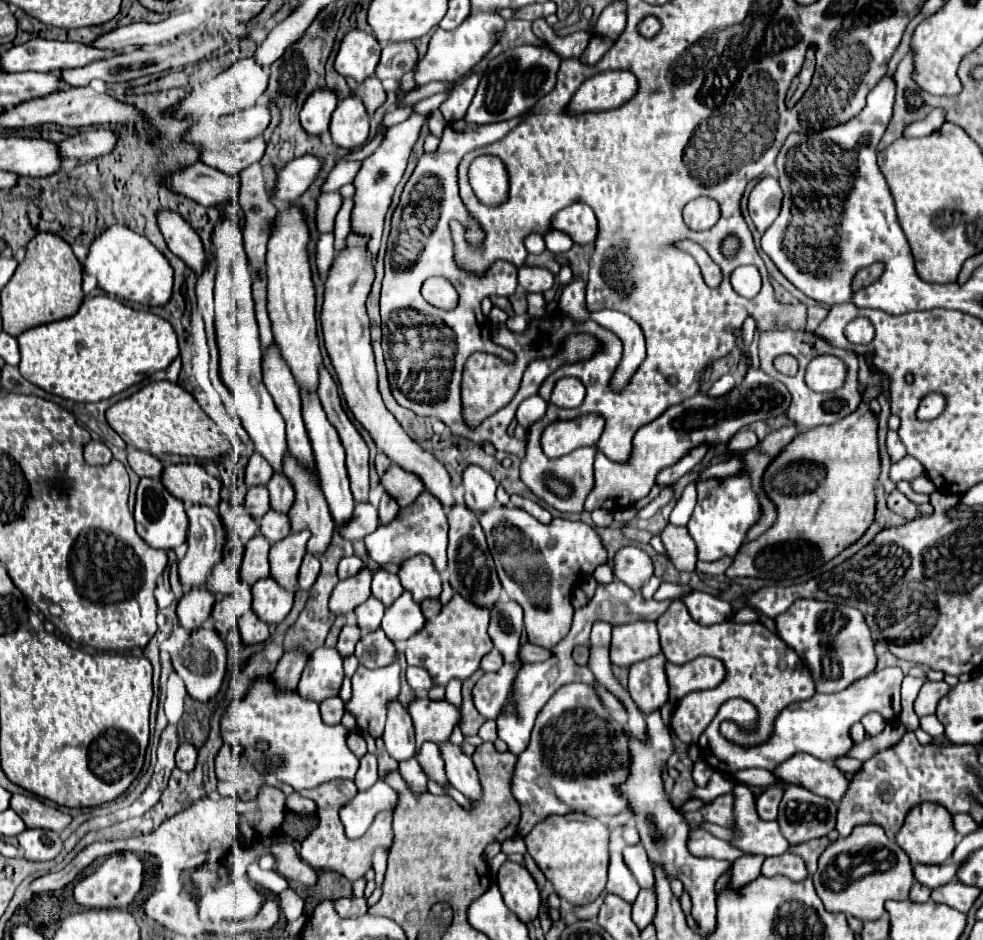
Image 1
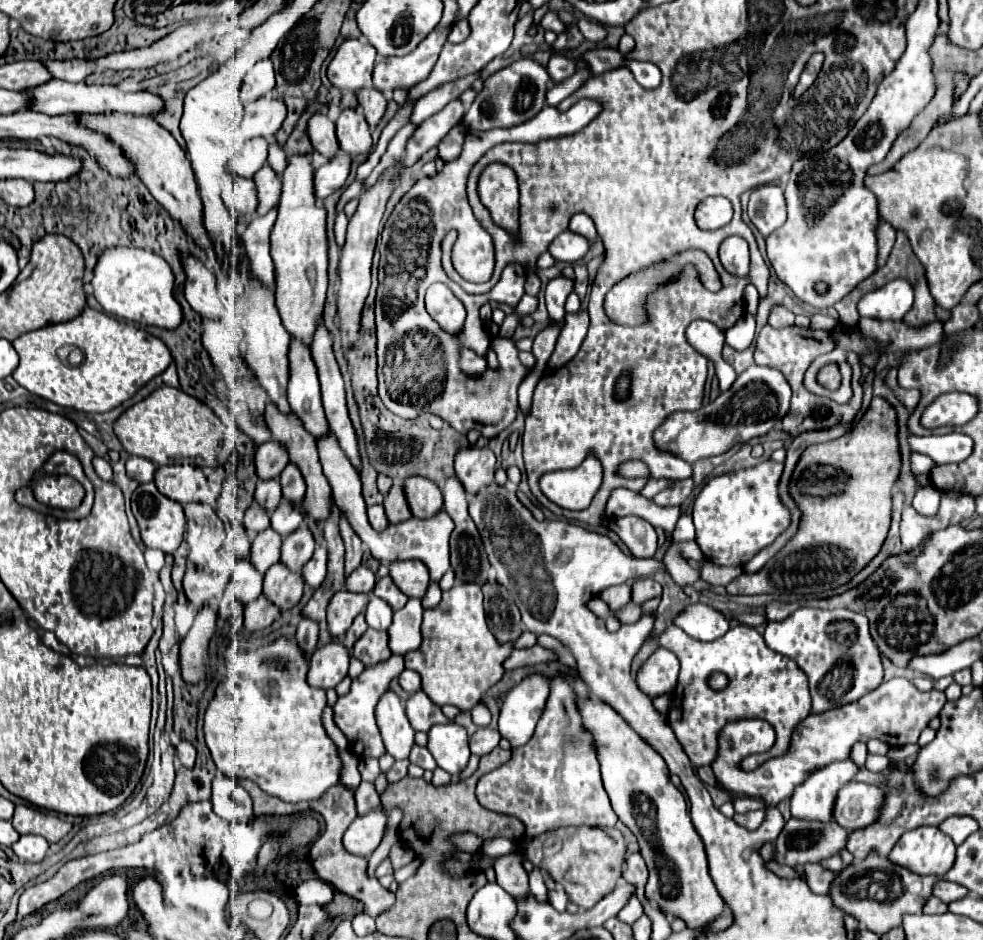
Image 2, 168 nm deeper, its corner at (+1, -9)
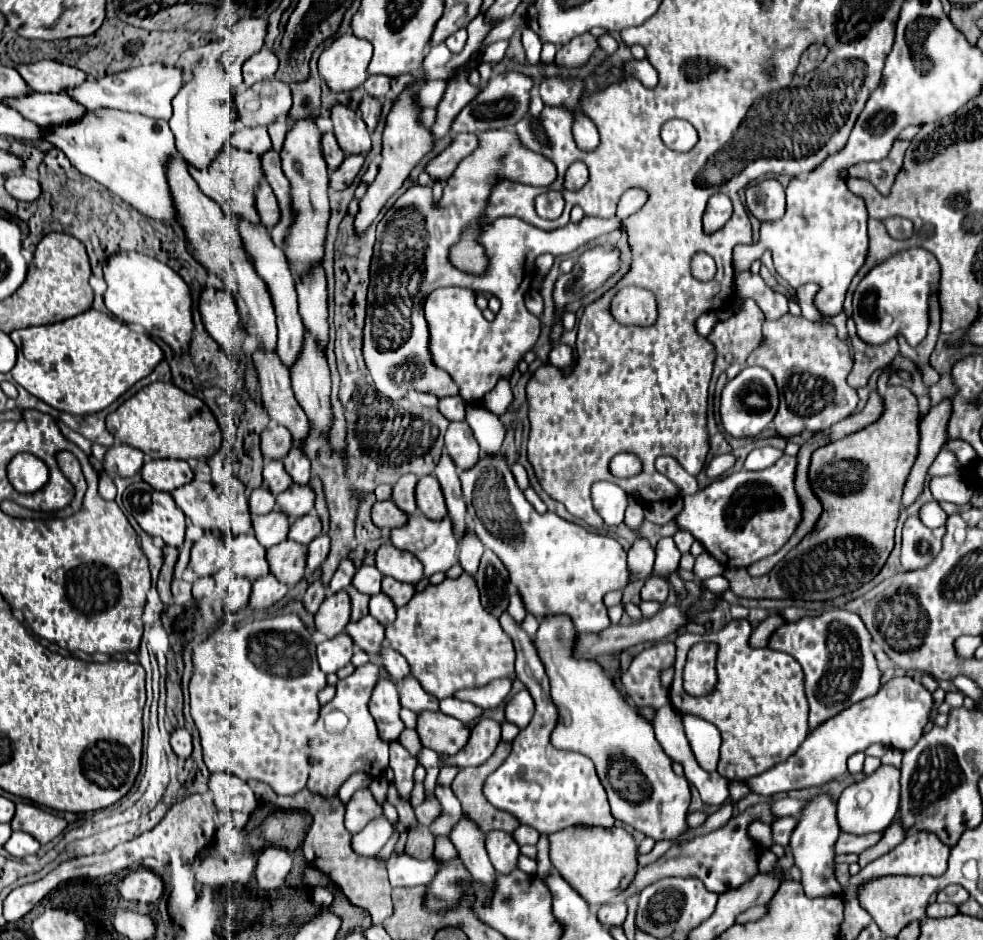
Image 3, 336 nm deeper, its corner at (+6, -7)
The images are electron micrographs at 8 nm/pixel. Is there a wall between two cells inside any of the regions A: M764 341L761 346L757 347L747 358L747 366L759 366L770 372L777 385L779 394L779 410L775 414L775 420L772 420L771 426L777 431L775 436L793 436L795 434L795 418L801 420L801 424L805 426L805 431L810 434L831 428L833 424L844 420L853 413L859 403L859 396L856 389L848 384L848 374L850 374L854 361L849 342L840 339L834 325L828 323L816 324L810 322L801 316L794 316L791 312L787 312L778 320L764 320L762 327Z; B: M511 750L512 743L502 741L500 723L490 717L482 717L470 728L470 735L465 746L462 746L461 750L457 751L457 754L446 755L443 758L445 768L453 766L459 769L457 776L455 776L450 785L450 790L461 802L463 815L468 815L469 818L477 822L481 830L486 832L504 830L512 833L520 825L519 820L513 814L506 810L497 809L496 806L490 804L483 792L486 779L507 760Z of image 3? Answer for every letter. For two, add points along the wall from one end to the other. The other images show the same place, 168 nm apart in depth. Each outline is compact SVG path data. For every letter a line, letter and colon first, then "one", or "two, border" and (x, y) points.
A: one
B: two, border (501, 741), (483, 764), (459, 770)

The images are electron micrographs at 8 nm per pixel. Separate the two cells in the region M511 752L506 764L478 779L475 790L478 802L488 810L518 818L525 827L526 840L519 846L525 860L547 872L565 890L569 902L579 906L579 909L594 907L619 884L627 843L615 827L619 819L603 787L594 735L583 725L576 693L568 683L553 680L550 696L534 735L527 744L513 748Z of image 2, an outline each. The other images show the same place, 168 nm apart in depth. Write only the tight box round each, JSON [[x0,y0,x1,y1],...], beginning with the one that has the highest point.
[[475,679,619,839],[519,826,627,909]]

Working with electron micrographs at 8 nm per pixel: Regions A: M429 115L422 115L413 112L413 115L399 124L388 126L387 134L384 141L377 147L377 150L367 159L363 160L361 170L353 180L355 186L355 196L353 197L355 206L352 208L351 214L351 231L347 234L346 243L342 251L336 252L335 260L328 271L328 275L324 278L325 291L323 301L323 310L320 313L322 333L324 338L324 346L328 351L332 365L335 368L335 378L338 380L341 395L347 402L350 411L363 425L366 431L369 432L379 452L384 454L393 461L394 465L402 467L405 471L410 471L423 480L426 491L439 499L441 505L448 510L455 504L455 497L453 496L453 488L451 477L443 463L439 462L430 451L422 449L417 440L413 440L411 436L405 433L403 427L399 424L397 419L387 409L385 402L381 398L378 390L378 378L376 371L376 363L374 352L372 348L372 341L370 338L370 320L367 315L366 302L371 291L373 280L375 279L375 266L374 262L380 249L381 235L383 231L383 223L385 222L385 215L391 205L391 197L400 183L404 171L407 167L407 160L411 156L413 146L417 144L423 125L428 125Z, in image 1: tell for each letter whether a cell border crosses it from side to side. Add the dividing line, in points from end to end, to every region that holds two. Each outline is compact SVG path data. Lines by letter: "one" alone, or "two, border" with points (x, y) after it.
A: two, border (351, 230), (369, 237), (367, 247), (374, 261)

